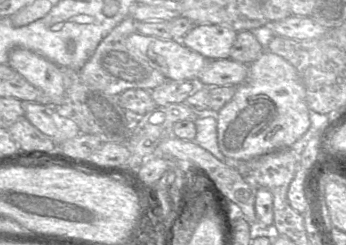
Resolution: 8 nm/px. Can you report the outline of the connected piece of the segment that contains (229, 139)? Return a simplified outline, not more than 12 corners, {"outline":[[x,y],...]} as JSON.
{"outline":[[267,50],[217,113],[223,155],[290,149],[310,127],[296,69]]}

